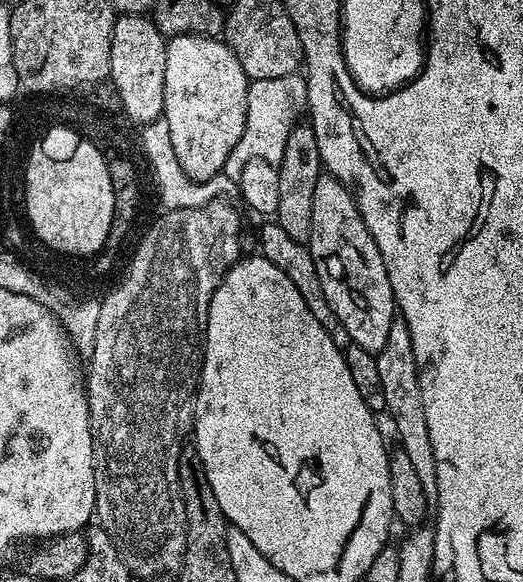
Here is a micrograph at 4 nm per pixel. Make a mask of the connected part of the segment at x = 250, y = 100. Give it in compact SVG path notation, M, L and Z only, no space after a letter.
M298 78L285 79L253 79L247 88L247 116L241 141L227 158L226 170L238 173L250 159L269 161L276 165L283 160L285 141L289 141L289 133L297 125L299 114L305 111L305 87Z

